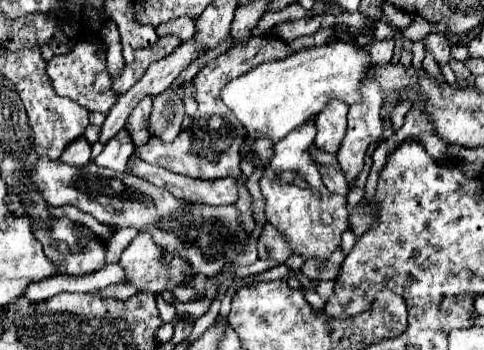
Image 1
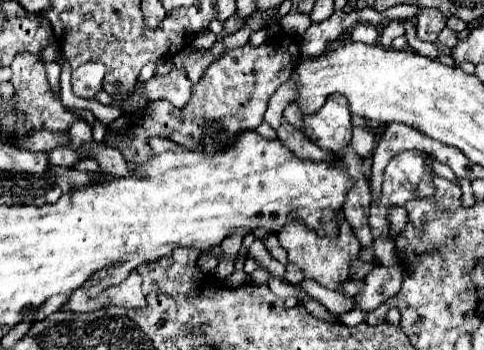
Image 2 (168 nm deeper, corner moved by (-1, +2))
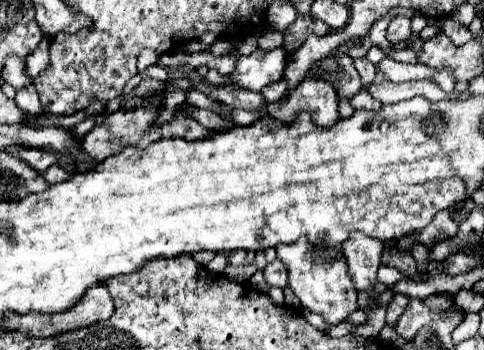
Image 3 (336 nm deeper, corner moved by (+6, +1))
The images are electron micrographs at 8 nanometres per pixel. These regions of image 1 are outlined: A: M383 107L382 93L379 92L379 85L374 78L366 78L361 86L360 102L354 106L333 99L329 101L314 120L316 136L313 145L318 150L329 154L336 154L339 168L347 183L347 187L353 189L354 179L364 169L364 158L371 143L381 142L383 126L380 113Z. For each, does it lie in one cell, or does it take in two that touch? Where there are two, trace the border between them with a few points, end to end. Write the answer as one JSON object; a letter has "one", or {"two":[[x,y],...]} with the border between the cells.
{"A":{"two":[[349,106],[346,113],[345,134],[336,153]]}}

